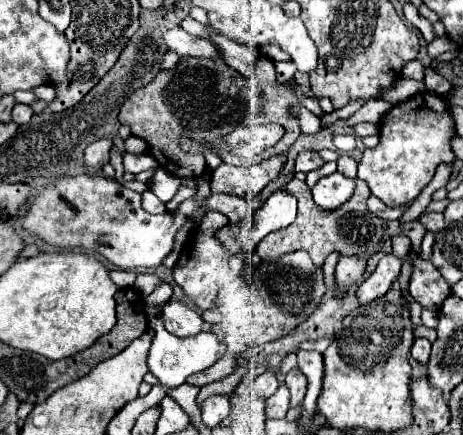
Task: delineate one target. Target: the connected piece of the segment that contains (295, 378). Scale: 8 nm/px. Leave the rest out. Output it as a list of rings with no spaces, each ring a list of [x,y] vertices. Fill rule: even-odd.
[[[292,369],[292,371],[286,375],[284,383],[286,383],[286,387],[290,389],[290,407],[298,407],[298,405],[302,403],[304,395],[306,395],[306,385],[308,385],[304,373],[302,373],[300,369]]]

